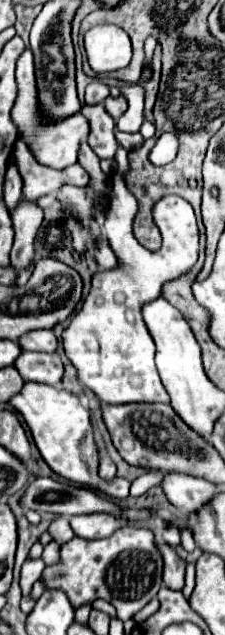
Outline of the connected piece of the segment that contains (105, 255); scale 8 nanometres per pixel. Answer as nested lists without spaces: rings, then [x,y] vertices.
[[[97,241],[95,243],[95,259],[101,269],[115,269],[119,265],[113,249],[109,247],[107,241]]]

